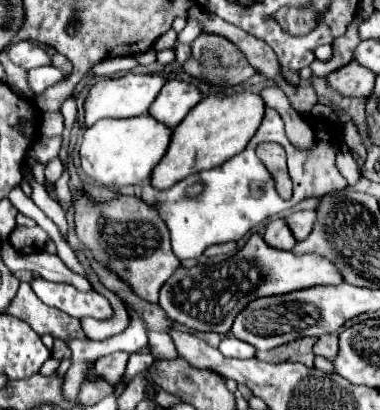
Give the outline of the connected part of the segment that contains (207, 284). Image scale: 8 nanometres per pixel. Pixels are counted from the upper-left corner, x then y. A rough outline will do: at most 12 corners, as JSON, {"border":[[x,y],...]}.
{"border":[[251,234],[215,266],[179,268],[159,306],[229,334],[255,298],[339,284],[327,258]]}

